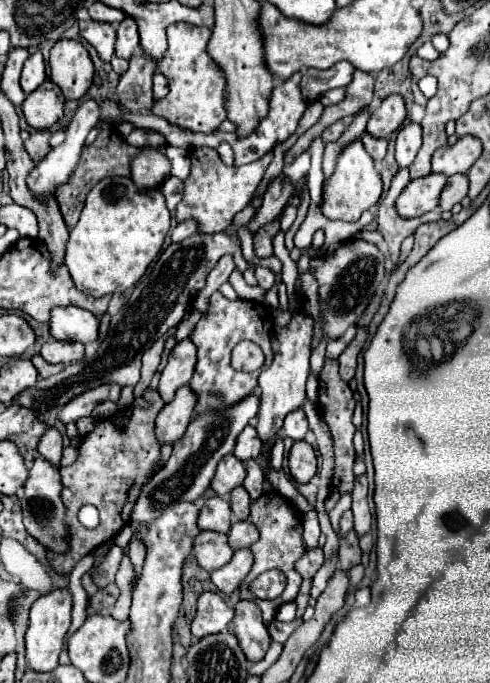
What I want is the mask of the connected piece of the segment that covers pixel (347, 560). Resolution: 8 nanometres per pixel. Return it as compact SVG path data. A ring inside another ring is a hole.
M351 530L343 540L341 540L341 546L339 546L339 570L343 570L345 574L353 568L353 566L357 566L357 564L361 564L361 548L359 548L359 538L357 538L357 534Z

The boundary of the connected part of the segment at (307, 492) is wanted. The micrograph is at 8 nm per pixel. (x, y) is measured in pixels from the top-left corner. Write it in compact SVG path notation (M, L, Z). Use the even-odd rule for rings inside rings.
M315 482L299 484L299 486L297 486L297 490L307 498L307 502L309 502L311 506L315 506L315 502L317 502L317 484L315 484Z

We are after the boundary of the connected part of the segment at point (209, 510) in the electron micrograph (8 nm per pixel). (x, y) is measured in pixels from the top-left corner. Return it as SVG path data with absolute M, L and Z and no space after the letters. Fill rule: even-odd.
M213 496L205 500L199 520L197 520L201 530L213 530L213 532L223 532L227 534L231 528L231 508L229 502L221 496Z

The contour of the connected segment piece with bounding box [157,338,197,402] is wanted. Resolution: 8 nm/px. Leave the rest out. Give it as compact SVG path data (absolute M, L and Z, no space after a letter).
M189 338L179 342L171 350L169 362L167 362L165 370L161 372L161 380L157 386L163 402L171 402L177 388L189 384L189 380L193 378L195 364L197 364L197 348Z

